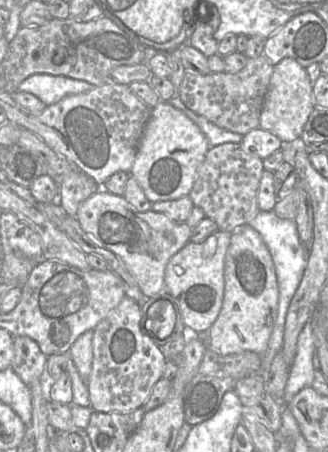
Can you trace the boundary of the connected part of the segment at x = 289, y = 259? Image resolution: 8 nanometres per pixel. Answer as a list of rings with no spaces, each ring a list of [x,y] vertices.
[[[273,210],[271,211],[258,211],[256,216],[248,222],[264,240],[274,263],[276,278],[278,283],[279,299],[277,318],[268,342],[268,347],[262,355],[262,362],[260,366],[260,375],[262,372],[268,372],[272,361],[276,354],[281,351],[284,329],[286,323],[286,315],[290,306],[290,302],[298,289],[302,280],[304,270],[308,263],[308,249],[302,244],[295,220],[283,219],[278,217]]]

